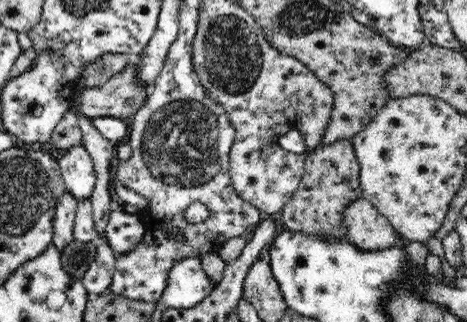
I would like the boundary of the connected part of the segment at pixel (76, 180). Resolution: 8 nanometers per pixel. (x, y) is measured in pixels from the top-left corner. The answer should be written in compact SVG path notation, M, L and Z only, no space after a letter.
M82 145L71 147L59 165L66 193L78 202L90 199L97 181L97 170L88 151Z

